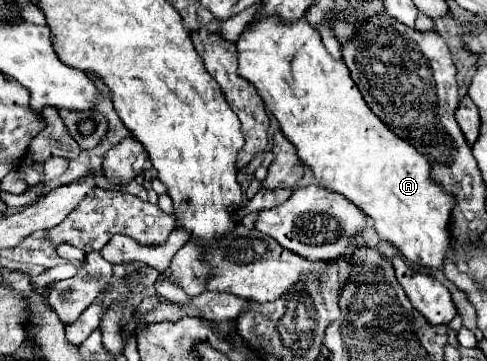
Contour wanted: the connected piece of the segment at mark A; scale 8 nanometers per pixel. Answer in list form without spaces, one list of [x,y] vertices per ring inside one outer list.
[[[266,17],[266,21],[254,21],[254,25],[246,25],[246,29],[242,31],[242,35],[240,35],[238,41],[236,41],[236,49],[238,49],[238,75],[244,77],[246,81],[250,81],[250,83],[256,87],[258,95],[260,95],[262,101],[266,103],[266,109],[278,119],[280,131],[282,131],[284,137],[290,139],[290,143],[294,145],[294,149],[296,149],[296,153],[298,153],[298,157],[300,157],[300,161],[312,169],[316,181],[318,181],[322,187],[344,195],[344,197],[346,197],[348,201],[352,201],[358,209],[362,209],[362,211],[374,221],[374,227],[376,227],[378,235],[380,235],[382,239],[394,243],[410,263],[424,265],[424,267],[442,267],[442,261],[444,261],[446,251],[448,251],[448,247],[450,247],[448,223],[450,223],[450,211],[452,211],[452,207],[454,207],[454,203],[456,203],[454,197],[452,197],[452,195],[446,195],[446,193],[440,189],[440,185],[430,179],[430,163],[428,163],[410,143],[406,143],[404,139],[400,139],[398,135],[394,135],[394,133],[370,111],[370,107],[368,107],[366,101],[362,99],[362,93],[358,91],[356,83],[352,81],[352,77],[350,77],[350,73],[348,73],[348,67],[346,67],[342,61],[334,59],[334,57],[324,49],[318,31],[316,31],[314,27],[310,27],[304,17],[300,17],[298,21],[294,21],[294,23],[290,23],[290,25],[286,25],[284,21],[278,21],[278,17]]]

